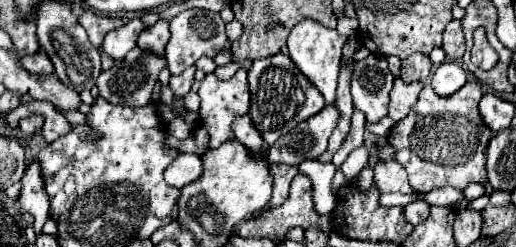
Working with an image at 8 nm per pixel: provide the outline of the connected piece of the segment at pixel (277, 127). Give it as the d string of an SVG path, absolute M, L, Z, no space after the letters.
M273 54L269 58L259 58L249 68L249 86L251 86L251 110L249 116L253 124L257 124L263 140L273 146L277 138L287 134L299 122L311 118L321 112L325 106L323 94L301 74L301 70L293 64L293 60L285 54Z

